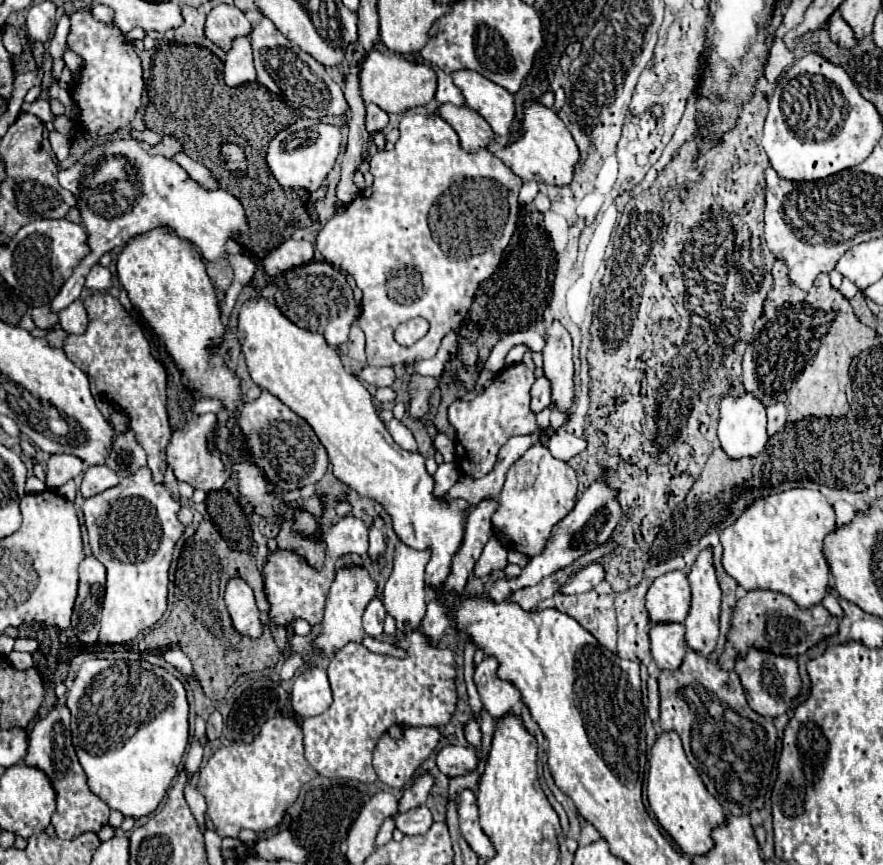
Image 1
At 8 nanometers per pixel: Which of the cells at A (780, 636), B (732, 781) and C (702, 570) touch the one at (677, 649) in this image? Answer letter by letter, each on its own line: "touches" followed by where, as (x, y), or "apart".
A: apart
B: touches (679, 665)
C: touches (684, 636)

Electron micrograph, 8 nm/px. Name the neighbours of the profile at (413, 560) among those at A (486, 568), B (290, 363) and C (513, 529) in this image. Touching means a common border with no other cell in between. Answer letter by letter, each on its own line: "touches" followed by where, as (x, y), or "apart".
A: apart
B: touches (420, 550)
C: apart

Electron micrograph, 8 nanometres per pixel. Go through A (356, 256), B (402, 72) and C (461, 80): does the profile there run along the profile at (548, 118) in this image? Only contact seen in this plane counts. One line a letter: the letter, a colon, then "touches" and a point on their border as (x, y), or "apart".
A: touches (506, 164)
B: apart
C: touches (500, 138)

